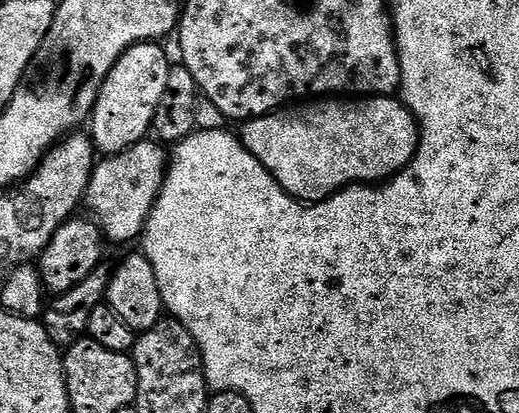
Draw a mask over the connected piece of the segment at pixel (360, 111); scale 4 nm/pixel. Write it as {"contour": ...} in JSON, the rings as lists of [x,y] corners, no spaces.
{"contour":[[[378,95],[375,97],[320,97],[315,101],[300,101],[295,105],[285,106],[283,109],[270,114],[263,115],[257,119],[247,120],[243,124],[244,127],[238,131],[238,138],[243,143],[244,148],[248,150],[254,157],[258,157],[258,161],[267,171],[274,177],[274,181],[278,181],[280,188],[293,199],[299,199],[302,203],[309,205],[320,203],[323,199],[328,199],[331,195],[335,195],[337,191],[342,191],[346,187],[353,185],[379,185],[398,174],[404,167],[408,166],[408,162],[416,155],[416,147],[420,144],[420,129],[416,125],[416,118],[410,113],[410,109],[406,104],[396,97],[386,95]]]}

